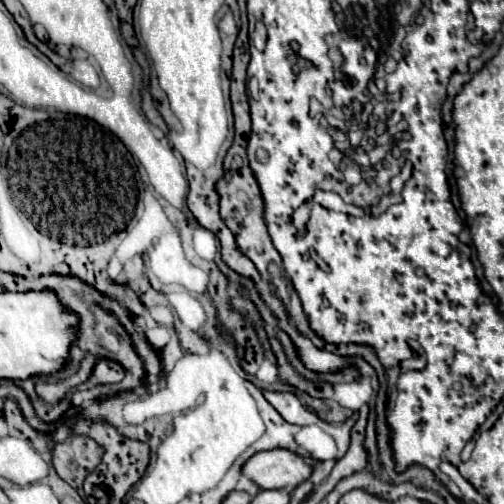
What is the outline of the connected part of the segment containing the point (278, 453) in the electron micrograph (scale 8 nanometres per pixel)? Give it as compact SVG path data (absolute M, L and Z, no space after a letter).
M289 449L259 451L243 465L243 475L261 489L293 489L311 473L313 465Z

